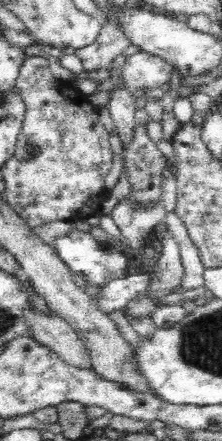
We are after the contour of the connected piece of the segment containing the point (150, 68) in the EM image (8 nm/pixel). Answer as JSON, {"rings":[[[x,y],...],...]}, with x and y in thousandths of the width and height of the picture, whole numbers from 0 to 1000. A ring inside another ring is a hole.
{"rings":[[[640,113],[568,132],[545,159],[559,193],[595,206],[694,202],[761,188],[779,163],[779,150],[748,134]]]}

